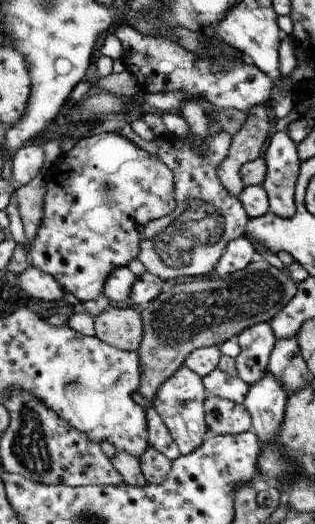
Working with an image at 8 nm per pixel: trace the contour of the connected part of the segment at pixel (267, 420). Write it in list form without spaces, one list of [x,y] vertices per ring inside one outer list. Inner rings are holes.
[[[268,372],[260,381],[250,385],[242,404],[251,415],[251,432],[258,436],[259,443],[267,445],[275,441],[288,398],[281,382]]]

